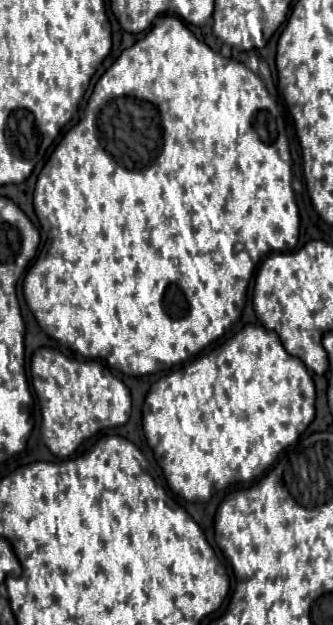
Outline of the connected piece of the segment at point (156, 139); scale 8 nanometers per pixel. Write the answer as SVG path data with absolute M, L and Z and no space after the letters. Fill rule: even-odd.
M163 16L159 18L159 24L155 24L147 34L145 38L141 38L139 42L135 42L131 48L123 50L121 56L113 62L113 66L99 78L99 82L95 84L95 90L89 98L89 104L85 108L85 116L63 136L63 140L57 144L55 152L51 154L49 162L43 166L39 178L37 178L37 186L35 186L35 198L33 198L33 204L35 204L35 214L37 214L37 220L47 236L45 240L45 246L41 250L41 254L37 256L35 264L29 268L25 280L23 280L23 294L25 294L25 300L27 300L27 306L31 308L31 312L35 314L39 326L55 340L59 340L61 344L69 346L73 352L85 356L85 358L93 358L93 360L101 360L105 366L109 366L111 370L117 370L121 374L127 374L127 376L145 376L145 374L157 374L157 372L169 372L173 368L177 368L179 364L185 364L189 360L193 360L195 356L199 356L201 350L205 350L209 344L213 344L215 340L219 340L221 336L225 336L231 326L239 320L241 316L241 308L243 308L243 302L245 302L245 292L247 292L247 286L249 286L249 280L257 268L257 264L261 262L261 256L265 252L291 252L295 250L297 242L299 242L299 210L297 206L273 206L271 200L295 200L293 198L293 190L291 190L291 168L289 168L289 148L287 148L287 138L285 138L285 120L283 120L283 114L279 112L279 106L277 102L269 96L265 84L261 82L259 76L255 76L249 68L245 68L241 62L227 62L221 54L213 52L207 44L199 42L193 32L185 26L183 20L179 20L177 16ZM171 120L177 120L179 126L173 126ZM237 244L243 244L243 250L237 252L235 246Z

